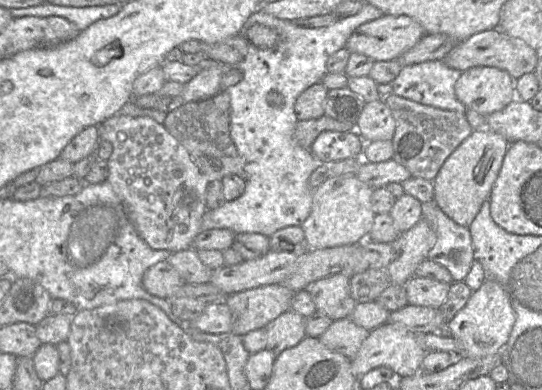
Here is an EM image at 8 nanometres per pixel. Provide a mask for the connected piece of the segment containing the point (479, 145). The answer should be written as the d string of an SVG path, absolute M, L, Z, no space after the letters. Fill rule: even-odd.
M487 128L473 130L473 132L445 160L437 176L433 180L433 201L447 217L460 226L467 228L470 226L482 204L489 198L509 144L510 143L503 136Z

